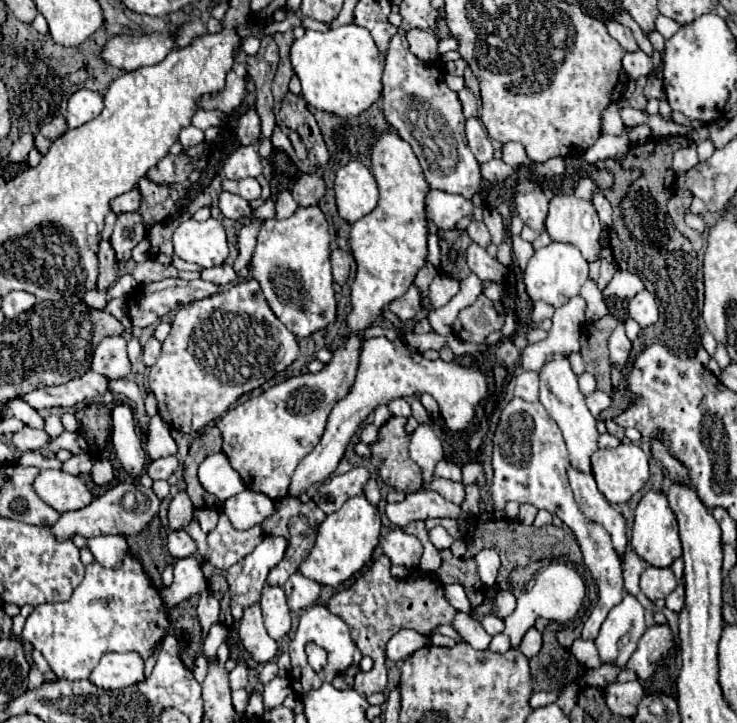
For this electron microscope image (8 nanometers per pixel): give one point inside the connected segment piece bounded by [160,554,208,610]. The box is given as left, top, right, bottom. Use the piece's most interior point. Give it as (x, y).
(189, 581)

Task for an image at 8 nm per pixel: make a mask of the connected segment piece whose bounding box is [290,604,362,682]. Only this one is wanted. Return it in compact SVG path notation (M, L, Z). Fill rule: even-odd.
M316 604L316 606L304 610L304 614L300 616L296 636L294 636L294 640L290 642L290 658L292 658L292 666L294 666L294 668L300 668L300 666L302 666L302 648L304 648L306 642L314 642L324 648L328 653L328 664L326 664L326 668L318 672L318 674L322 674L322 680L324 680L324 682L332 682L342 670L346 670L350 664L360 662L362 658L362 654L358 648L356 648L356 644L352 642L352 638L350 638L350 628L348 628L348 624L346 624L342 618L334 616L326 606L318 606L318 604Z

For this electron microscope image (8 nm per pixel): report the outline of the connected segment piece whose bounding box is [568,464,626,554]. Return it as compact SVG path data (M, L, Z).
M570 464L568 480L570 480L574 498L576 498L578 506L582 508L584 516L602 524L610 532L616 552L622 554L626 548L626 522L624 522L622 514L618 514L610 504L606 504L606 498L598 492L592 474L580 472Z

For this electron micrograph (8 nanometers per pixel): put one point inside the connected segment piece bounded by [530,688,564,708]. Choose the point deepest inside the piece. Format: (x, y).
(538, 699)

